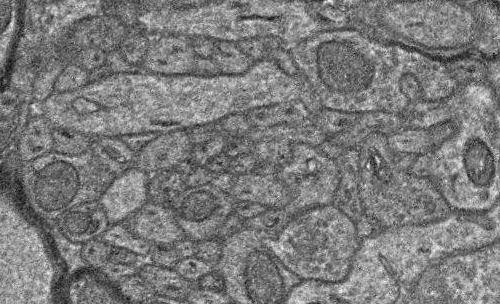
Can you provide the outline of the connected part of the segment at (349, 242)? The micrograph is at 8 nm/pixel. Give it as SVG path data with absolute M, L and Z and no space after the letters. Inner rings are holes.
M328 204L293 217L277 237L264 238L263 245L301 280L340 282L350 272L360 241L355 223L333 204Z

